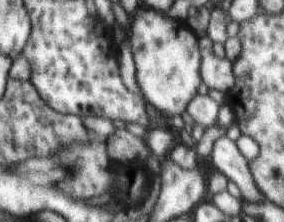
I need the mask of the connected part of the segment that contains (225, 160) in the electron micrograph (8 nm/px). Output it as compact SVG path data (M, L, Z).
M225 136L216 139L212 144L210 163L215 170L236 185L240 192L240 198L246 204L262 204L267 201L254 184L247 165L248 162L244 157L241 157L235 143Z

